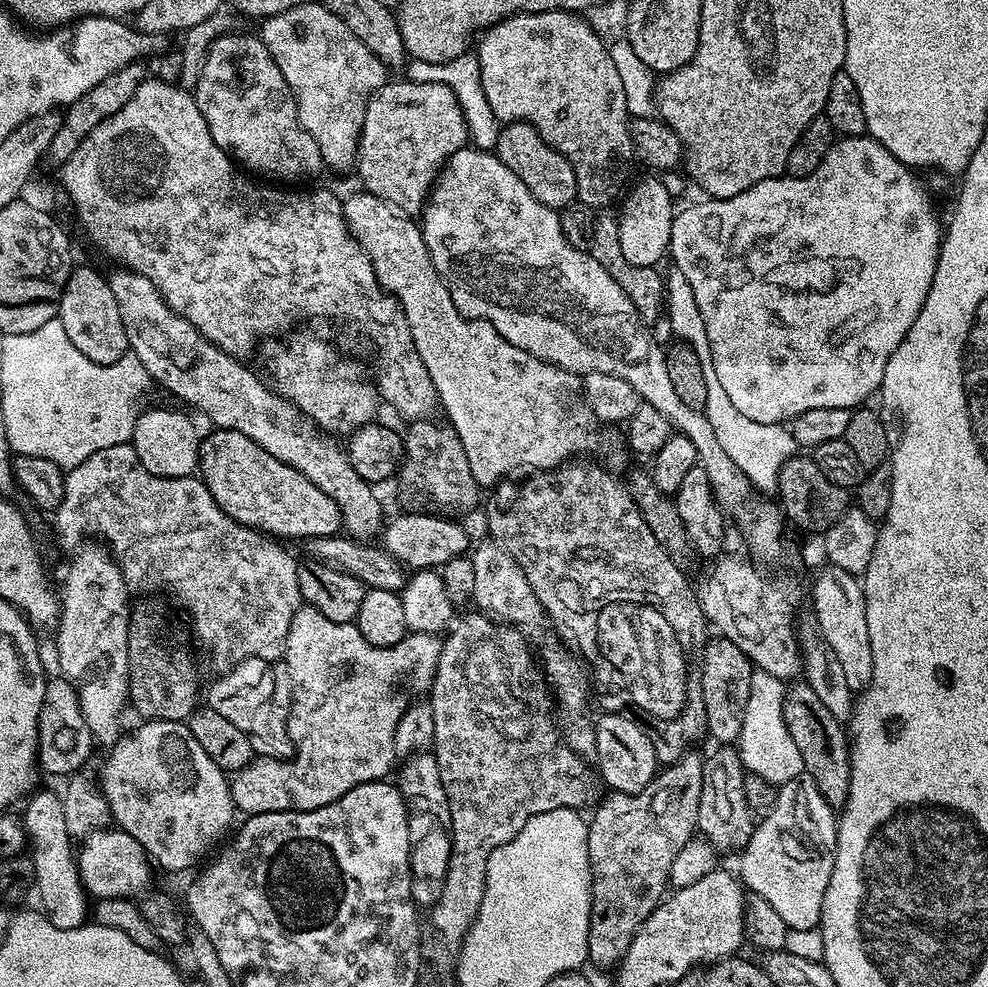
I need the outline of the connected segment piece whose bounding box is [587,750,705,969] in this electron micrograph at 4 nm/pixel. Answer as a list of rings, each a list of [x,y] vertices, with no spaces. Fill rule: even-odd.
[[[689,750],[674,763],[661,767],[638,794],[627,796],[612,792],[595,805],[596,813],[587,821],[592,871],[589,965],[615,969],[637,930],[665,899],[664,887],[669,887],[674,858],[678,858],[678,850],[698,832],[696,819],[704,781],[704,761],[703,755]]]

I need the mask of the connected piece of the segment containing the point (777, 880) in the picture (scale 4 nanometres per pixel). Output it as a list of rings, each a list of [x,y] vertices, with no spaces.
[[[801,774],[779,785],[770,814],[753,827],[750,842],[739,853],[740,883],[751,895],[766,898],[789,929],[810,930],[819,925],[822,898],[834,870],[837,819],[826,798],[818,794],[818,786]]]

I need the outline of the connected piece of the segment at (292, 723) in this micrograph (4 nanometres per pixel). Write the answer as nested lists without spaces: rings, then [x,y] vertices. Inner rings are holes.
[[[307,606],[298,609],[290,622],[282,657],[293,683],[286,735],[294,745],[294,755],[291,758],[261,756],[235,773],[230,780],[233,805],[248,816],[318,810],[342,798],[342,794],[354,790],[354,786],[384,780],[392,763],[394,768],[398,760],[394,750],[394,730],[398,730],[398,722],[408,705],[431,689],[441,643],[439,635],[413,632],[394,646],[370,646],[370,642],[362,638],[356,623],[330,622],[330,618],[318,610]]]

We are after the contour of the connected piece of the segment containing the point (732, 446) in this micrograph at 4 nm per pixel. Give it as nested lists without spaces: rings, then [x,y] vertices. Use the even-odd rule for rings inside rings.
[[[675,266],[669,267],[669,272],[666,272],[666,317],[673,327],[675,339],[689,344],[694,354],[698,354],[698,362],[702,362],[702,374],[706,374],[706,406],[703,414],[714,429],[722,450],[726,450],[730,462],[738,466],[738,470],[747,478],[753,489],[764,494],[775,493],[776,479],[780,476],[782,466],[792,456],[797,455],[797,442],[784,424],[754,422],[754,418],[746,418],[746,414],[738,414],[722,382],[718,382],[718,374],[714,374],[710,342],[706,338],[706,325],[702,323],[702,313],[698,310],[698,301],[694,299],[694,290],[690,290],[690,281],[686,279],[686,274]]]

